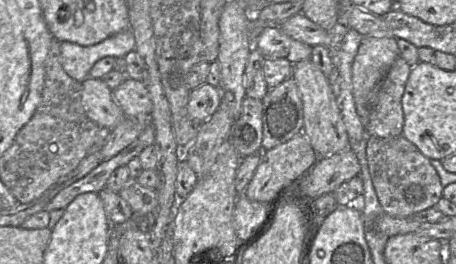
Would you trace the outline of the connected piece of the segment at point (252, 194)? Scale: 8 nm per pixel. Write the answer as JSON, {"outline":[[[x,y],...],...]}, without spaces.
{"outline":[[[303,132],[297,134],[289,141],[263,152],[260,163],[244,194],[249,200],[268,202],[275,195],[289,191],[294,183],[314,166],[318,159],[319,156],[313,150]]]}

